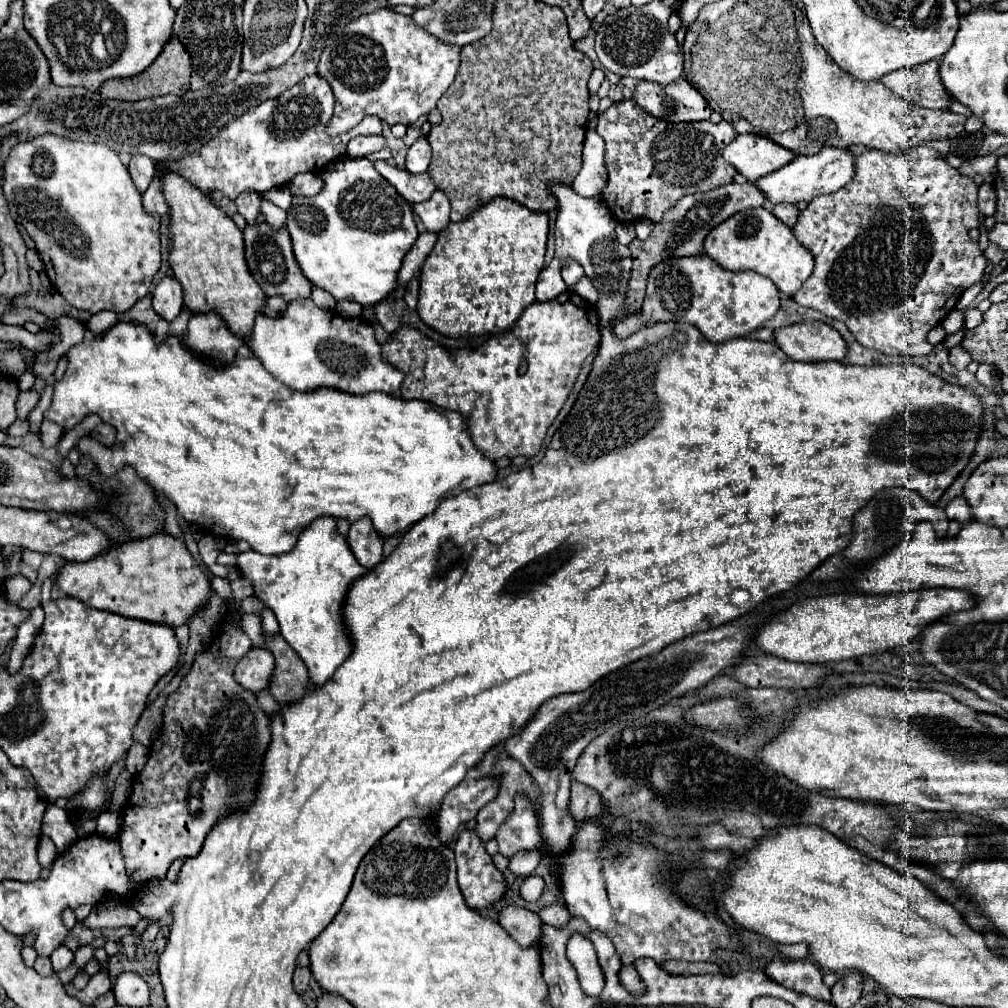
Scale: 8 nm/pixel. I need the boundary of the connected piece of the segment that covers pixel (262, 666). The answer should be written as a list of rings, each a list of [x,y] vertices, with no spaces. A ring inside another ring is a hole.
[[[252,648],[240,662],[234,672],[234,678],[254,694],[268,688],[274,672],[274,656],[266,648]]]

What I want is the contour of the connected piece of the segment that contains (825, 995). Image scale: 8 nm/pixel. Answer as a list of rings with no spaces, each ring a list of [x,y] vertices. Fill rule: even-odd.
[[[774,958],[766,966],[766,974],[784,988],[830,1002],[830,988],[822,980],[818,964],[810,960],[782,960]]]

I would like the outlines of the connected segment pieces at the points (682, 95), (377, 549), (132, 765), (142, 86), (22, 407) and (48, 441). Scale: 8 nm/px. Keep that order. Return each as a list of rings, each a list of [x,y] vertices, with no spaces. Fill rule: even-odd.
[[[676,78],[666,86],[642,80],[634,92],[634,100],[646,112],[666,122],[710,120],[712,114],[704,96],[684,78]]]
[[[358,520],[350,526],[348,530],[348,546],[352,550],[352,554],[356,556],[356,560],[372,570],[376,564],[380,564],[382,560],[382,544],[384,540],[370,528],[368,520]]]
[[[134,742],[126,754],[126,770],[130,774],[138,774],[146,766],[146,760],[148,760],[148,750],[142,744]]]
[[[172,38],[166,44],[166,48],[160,52],[158,60],[154,60],[154,64],[150,64],[150,68],[146,72],[142,72],[138,76],[130,76],[126,80],[106,80],[100,86],[100,96],[106,100],[126,100],[126,102],[136,102],[136,100],[144,100],[144,98],[162,96],[162,94],[182,96],[182,92],[186,92],[190,88],[190,74],[192,74],[190,56],[182,48],[182,44],[178,44],[178,40]]]
[[[34,390],[32,392],[20,392],[20,396],[18,396],[18,418],[26,420],[30,410],[38,404],[38,400],[40,400],[40,394]]]
[[[44,420],[42,426],[40,426],[40,438],[42,438],[42,442],[44,442],[46,448],[58,444],[58,440],[62,438],[62,434],[64,434],[64,428],[60,424],[52,422],[52,420]]]

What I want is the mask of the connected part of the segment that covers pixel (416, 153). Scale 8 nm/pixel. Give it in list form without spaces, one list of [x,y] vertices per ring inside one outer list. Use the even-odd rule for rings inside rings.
[[[422,136],[408,148],[408,156],[406,156],[406,170],[412,174],[422,174],[428,170],[432,160],[432,150],[428,140],[424,140]]]

